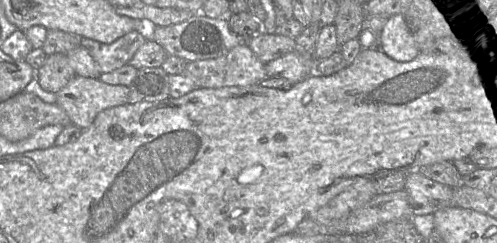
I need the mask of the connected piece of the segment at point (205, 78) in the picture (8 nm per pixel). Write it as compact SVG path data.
M246 41L220 57L188 62L184 74L193 79L197 88L254 85L267 77L265 64L258 59Z

